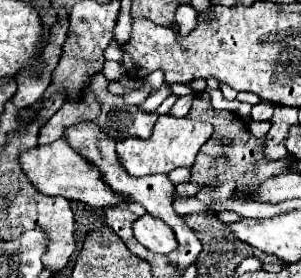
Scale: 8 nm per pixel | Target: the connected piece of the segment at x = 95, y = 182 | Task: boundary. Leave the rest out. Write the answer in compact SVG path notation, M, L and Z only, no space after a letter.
M57 139L49 145L37 145L29 151L23 151L19 155L19 165L29 177L29 181L43 193L43 195L61 195L69 201L83 201L95 207L107 207L117 205L123 201L121 195L113 193L105 183L101 181L99 169L95 169L91 163L83 161L81 155L77 155L63 139Z

